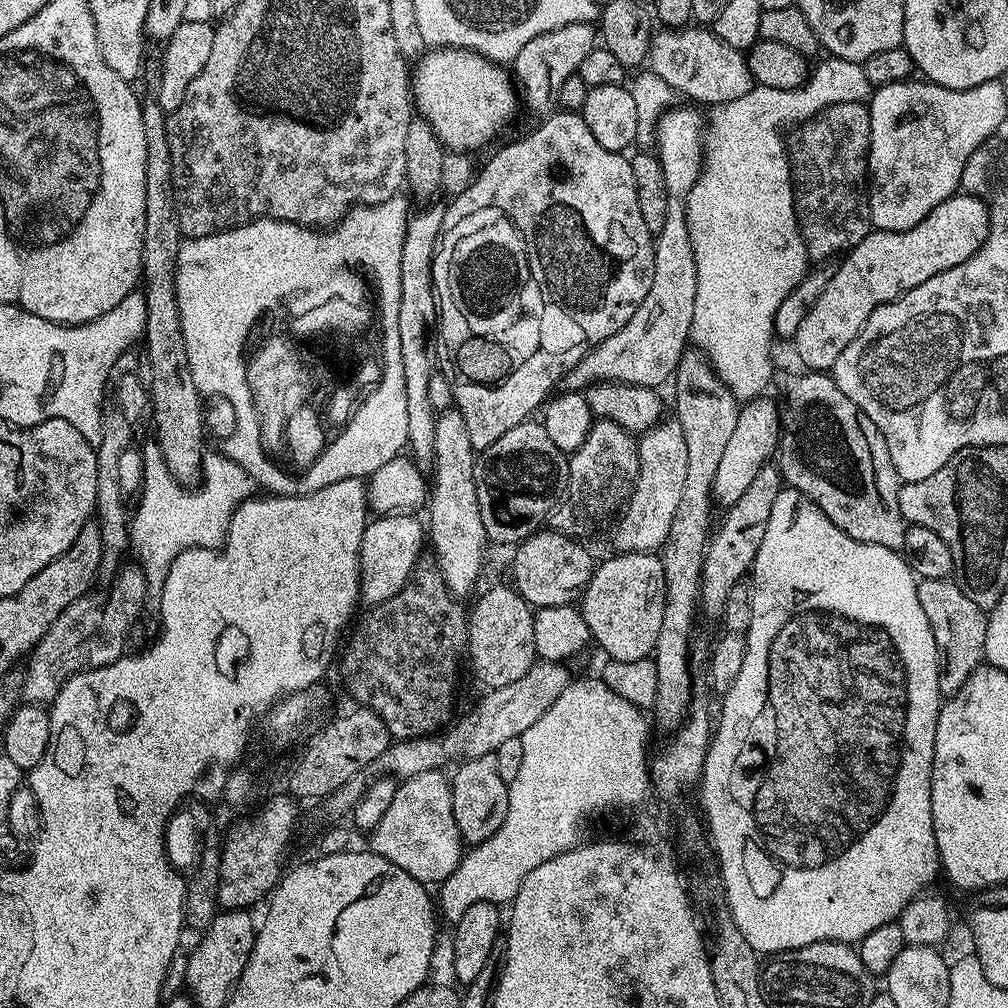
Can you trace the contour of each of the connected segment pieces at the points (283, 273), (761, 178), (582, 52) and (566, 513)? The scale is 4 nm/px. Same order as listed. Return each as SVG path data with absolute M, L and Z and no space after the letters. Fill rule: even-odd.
M397 194L381 204L357 206L331 230L313 230L302 224L265 218L227 228L218 234L188 238L180 245L176 259L176 297L182 338L186 338L186 358L190 358L190 374L194 374L194 382L205 397L223 398L234 406L236 429L223 441L222 451L269 493L301 496L346 478L369 478L373 475L366 487L371 511L376 514L416 510L412 508L420 503L421 507L429 495L425 473L424 476L420 473L421 465L415 459L396 456L408 448L406 378L402 378L402 346L398 343L398 302L402 302L402 242L406 238L410 207L402 197ZM244 370L250 374L248 388L244 388Z
M824 58L824 61L821 62L820 65L813 67L811 71L809 71L807 80L804 81L803 84L799 84L796 89L788 89L788 90L778 90L778 89L768 89L759 86L753 86L750 90L750 94L742 94L742 98L734 98L734 102L726 102L725 104L715 105L711 109L712 112L712 120L710 116L710 123L706 128L706 135L704 137L704 166L700 170L700 176L694 182L694 186L690 190L690 194L688 195L688 199L684 202L684 217L686 218L686 222L688 223L688 229L690 230L690 246L694 250L694 266L696 267L696 273L698 274L698 290L694 294L694 322L692 323L692 334L690 337L691 343L695 345L699 351L703 352L705 356L708 357L708 363L711 364L712 369L718 374L718 378L724 385L726 385L732 393L736 395L737 401L747 402L749 400L755 400L757 396L761 395L765 391L764 387L767 386L768 383L772 380L772 340L774 341L774 333L776 331L776 327L774 326L774 314L778 310L778 306L782 306L782 301L786 299L786 294L790 294L790 290L794 290L794 286L798 286L798 282L802 282L802 278L806 275L807 272L810 271L810 261L808 258L808 251L806 250L806 246L804 245L804 240L800 236L800 227L798 226L798 222L796 221L796 193L792 190L792 166L788 158L788 144L786 143L786 136L784 140L784 136L780 131L783 128L791 129L793 126L799 126L804 123L805 120L811 120L812 117L817 116L822 110L826 110L830 106L834 106L835 104L841 104L842 102L864 102L869 99L870 96L870 87L867 82L866 74L864 73L863 63L857 62L855 60L838 60L835 58Z
M591 23L567 24L558 30L538 34L538 38L530 38L530 42L518 50L514 61L514 80L522 93L523 103L525 100L539 114L547 113L556 104L562 82L579 73L586 54L590 54L590 50L597 47L597 44L598 32Z
M600 418L593 423L586 434L586 442L568 456L568 491L550 517L555 531L573 538L585 538L603 520L611 521L618 510L623 509L640 469L637 443L633 433L614 422Z

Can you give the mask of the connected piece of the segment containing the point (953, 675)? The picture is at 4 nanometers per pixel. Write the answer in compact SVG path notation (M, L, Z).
M930 578L920 580L916 585L918 602L922 602L922 611L926 613L926 622L930 622L930 630L934 634L936 650L940 654L940 673L938 674L938 690L941 697L951 698L962 690L966 678L981 667L986 646L985 609L980 608L966 594L962 594L960 585L955 579Z

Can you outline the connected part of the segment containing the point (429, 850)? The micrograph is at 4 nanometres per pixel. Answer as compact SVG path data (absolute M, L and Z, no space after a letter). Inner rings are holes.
M443 771L423 772L407 777L397 787L394 802L386 806L386 814L370 833L371 851L394 862L406 874L421 880L425 886L439 886L458 866L466 845L454 822L452 786Z

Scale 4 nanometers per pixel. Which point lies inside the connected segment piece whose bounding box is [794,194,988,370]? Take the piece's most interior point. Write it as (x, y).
(885, 265)

